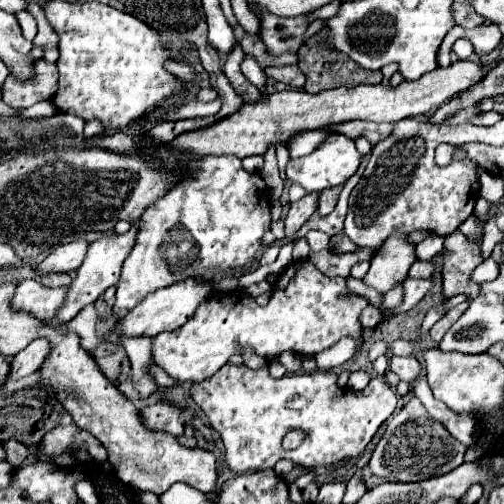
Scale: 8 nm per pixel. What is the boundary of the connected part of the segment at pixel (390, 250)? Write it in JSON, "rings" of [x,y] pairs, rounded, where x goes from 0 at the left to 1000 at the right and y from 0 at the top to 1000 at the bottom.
{"rings":[[[780,462],[760,482],[756,502],[736,514],[736,530],[720,550],[720,562],[752,581],[768,581],[808,554],[812,530],[823,514],[823,486],[808,478],[808,466]]]}

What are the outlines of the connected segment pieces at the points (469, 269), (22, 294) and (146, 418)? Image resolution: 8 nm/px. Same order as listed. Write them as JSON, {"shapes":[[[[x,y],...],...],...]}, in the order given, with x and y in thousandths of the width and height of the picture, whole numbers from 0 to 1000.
{"shapes":[[[[915,458],[883,470],[883,526],[879,526],[879,585],[883,593],[923,581],[931,593],[950,581],[950,565],[931,550],[946,526],[958,522],[946,482],[935,482]]],[[[69,554],[42,558],[30,573],[22,609],[30,617],[62,621],[77,633],[97,633],[109,625],[109,613],[125,601],[133,573],[93,573]]],[[[308,796],[304,804],[292,804],[276,815],[276,827],[284,843],[300,855],[323,855],[343,867],[363,863],[363,839],[359,839],[359,812],[347,804],[335,804],[327,796]]]]}

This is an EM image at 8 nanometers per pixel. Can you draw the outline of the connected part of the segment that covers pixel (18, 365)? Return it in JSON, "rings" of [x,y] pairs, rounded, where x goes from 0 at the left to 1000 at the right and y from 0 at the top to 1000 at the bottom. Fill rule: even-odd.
{"rings":[[[73,673],[73,677],[58,681],[46,696],[38,696],[30,704],[30,716],[22,720],[18,756],[69,740],[85,724],[85,716],[97,708],[97,696],[101,696],[101,681],[93,673]]]}

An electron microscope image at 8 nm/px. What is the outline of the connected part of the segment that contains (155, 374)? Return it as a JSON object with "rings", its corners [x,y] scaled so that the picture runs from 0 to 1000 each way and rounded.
{"rings":[[[304,724],[304,728],[298,730],[298,740],[315,768],[337,768],[349,762],[349,756],[339,752],[339,748],[312,724]]]}

